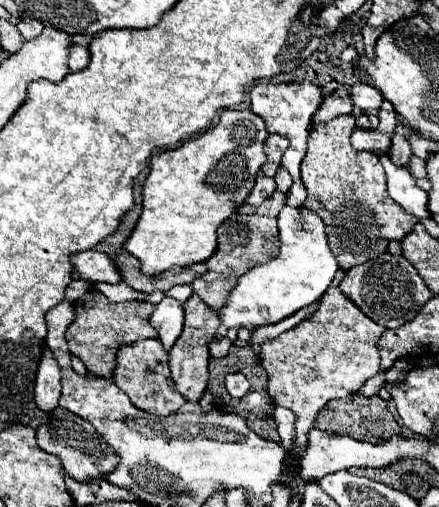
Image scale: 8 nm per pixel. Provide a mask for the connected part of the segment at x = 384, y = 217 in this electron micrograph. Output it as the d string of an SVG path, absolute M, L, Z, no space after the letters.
M350 112L326 124L314 126L310 130L308 150L302 160L302 182L308 190L304 204L322 216L330 248L334 248L340 268L344 270L364 264L370 256L386 252L390 240L402 240L418 222L404 212L400 204L390 200L380 160L372 152L358 152L352 148L350 136L358 114L360 112Z

